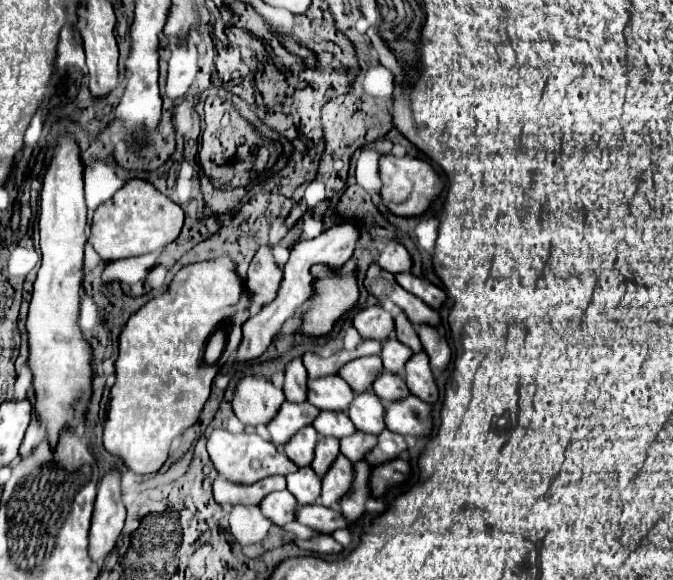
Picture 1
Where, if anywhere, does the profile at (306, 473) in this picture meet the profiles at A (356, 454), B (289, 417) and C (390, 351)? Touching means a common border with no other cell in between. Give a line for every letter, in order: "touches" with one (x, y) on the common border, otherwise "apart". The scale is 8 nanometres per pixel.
A: apart
B: apart
C: apart

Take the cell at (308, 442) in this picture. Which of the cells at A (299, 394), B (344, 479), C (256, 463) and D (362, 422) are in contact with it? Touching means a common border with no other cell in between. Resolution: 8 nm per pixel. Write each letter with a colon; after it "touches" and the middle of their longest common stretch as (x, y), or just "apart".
A: apart
B: apart
C: touches (290, 459)
D: apart

